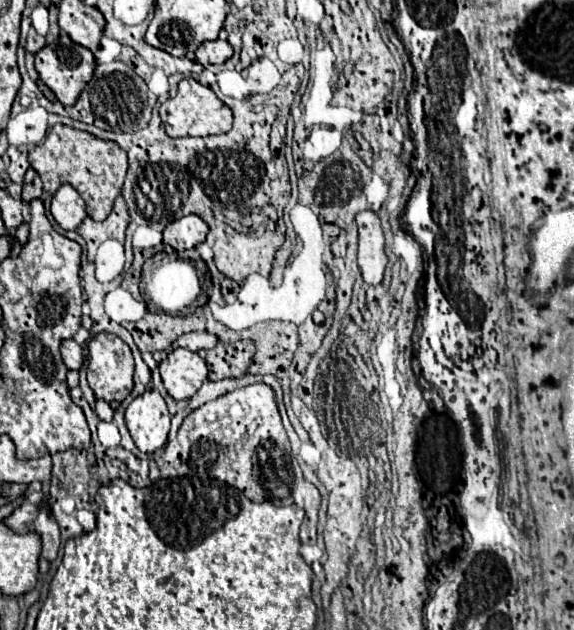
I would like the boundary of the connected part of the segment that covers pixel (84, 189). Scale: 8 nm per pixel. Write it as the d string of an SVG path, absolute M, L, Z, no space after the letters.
M67 125L51 127L45 141L29 153L29 163L43 179L45 191L55 193L63 183L73 185L87 203L87 215L95 221L103 221L111 213L127 173L127 153L117 143L97 139Z

